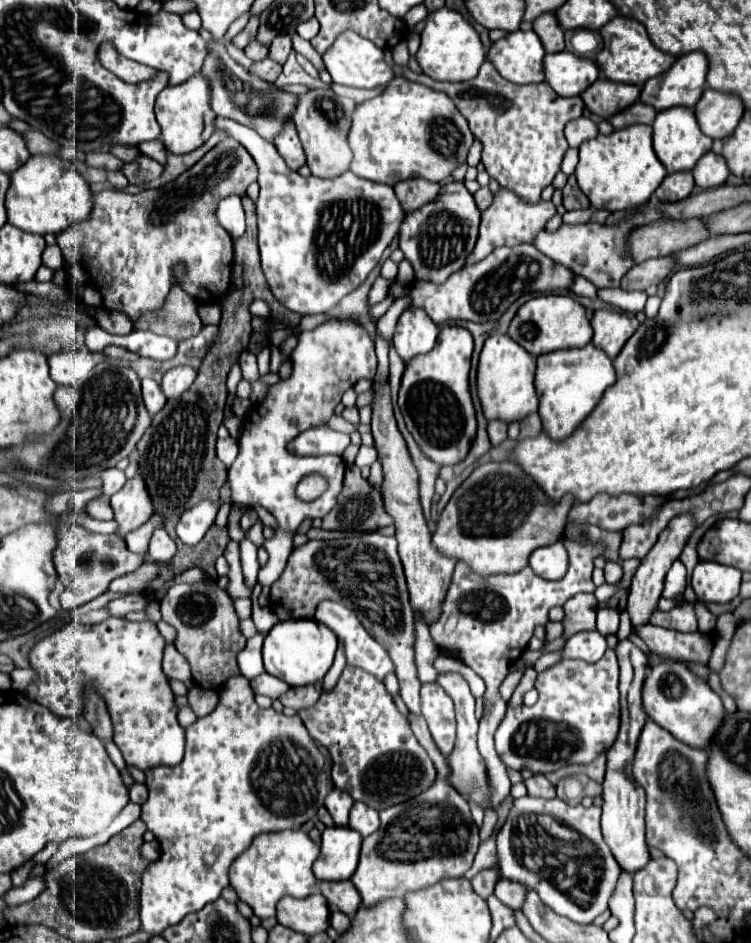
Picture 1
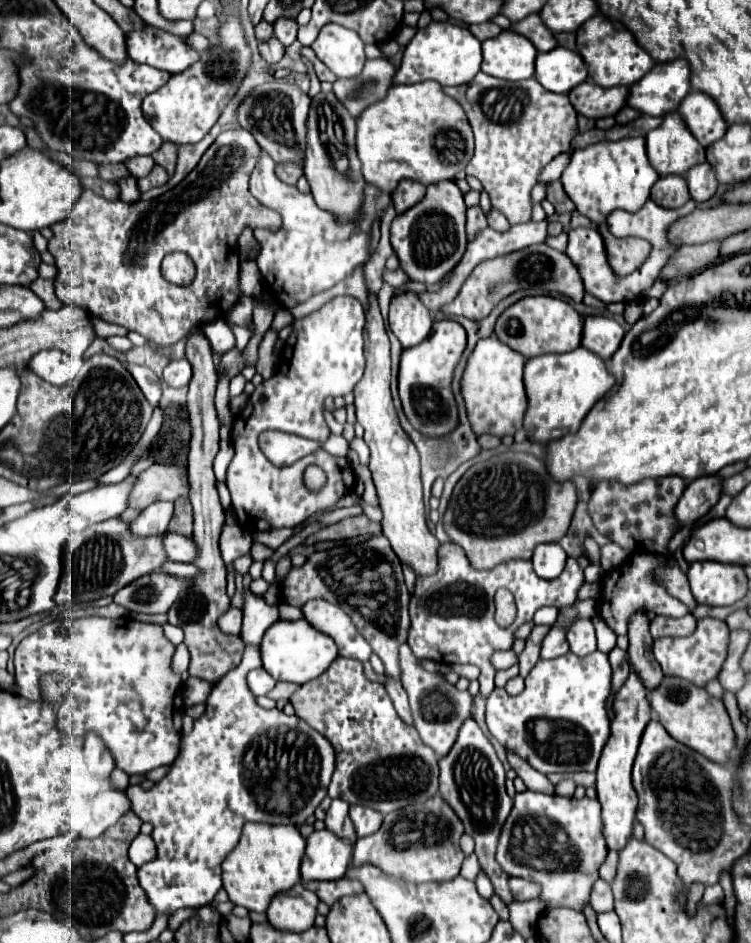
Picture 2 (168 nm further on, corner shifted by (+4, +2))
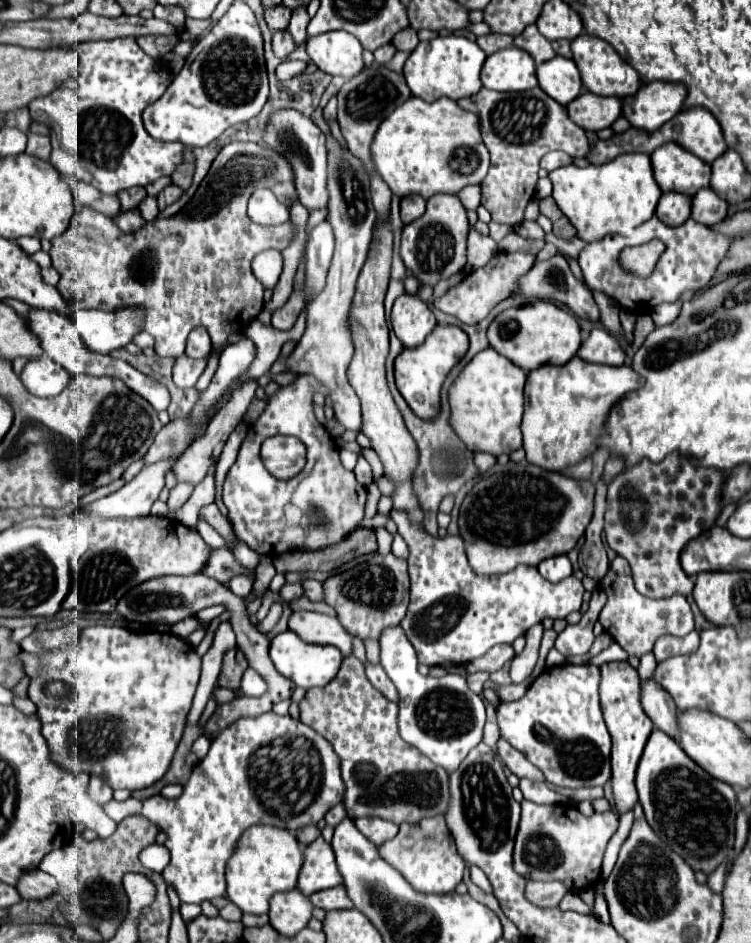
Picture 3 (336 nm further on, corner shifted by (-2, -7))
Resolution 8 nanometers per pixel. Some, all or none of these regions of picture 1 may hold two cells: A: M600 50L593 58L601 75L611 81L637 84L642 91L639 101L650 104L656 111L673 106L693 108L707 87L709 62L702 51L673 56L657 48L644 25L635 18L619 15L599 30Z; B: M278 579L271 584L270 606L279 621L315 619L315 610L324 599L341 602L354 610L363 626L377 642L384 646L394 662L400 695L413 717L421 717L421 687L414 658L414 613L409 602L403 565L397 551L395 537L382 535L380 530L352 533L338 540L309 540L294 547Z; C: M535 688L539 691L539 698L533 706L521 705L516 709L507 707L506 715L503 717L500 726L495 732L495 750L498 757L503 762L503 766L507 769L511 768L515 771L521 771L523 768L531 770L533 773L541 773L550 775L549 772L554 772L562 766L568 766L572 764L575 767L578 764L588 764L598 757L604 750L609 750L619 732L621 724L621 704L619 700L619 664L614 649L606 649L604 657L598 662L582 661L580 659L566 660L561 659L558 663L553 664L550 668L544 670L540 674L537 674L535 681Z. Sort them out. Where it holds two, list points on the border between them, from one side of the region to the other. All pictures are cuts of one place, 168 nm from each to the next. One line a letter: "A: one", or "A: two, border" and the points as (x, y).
A: two, border (677, 57), (663, 73), (650, 77), (641, 86)
B: one
C: one

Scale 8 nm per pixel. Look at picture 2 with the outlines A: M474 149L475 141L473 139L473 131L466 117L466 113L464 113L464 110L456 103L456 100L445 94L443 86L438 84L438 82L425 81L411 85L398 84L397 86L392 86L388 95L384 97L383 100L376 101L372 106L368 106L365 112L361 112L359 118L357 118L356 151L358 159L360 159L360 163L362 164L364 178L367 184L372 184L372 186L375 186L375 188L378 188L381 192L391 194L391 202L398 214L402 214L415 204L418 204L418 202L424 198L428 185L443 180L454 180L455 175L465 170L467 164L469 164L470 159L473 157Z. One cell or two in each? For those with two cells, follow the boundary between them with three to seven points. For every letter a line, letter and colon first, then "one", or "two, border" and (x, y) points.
A: two, border (427, 186), (414, 179), (403, 178), (391, 194)

